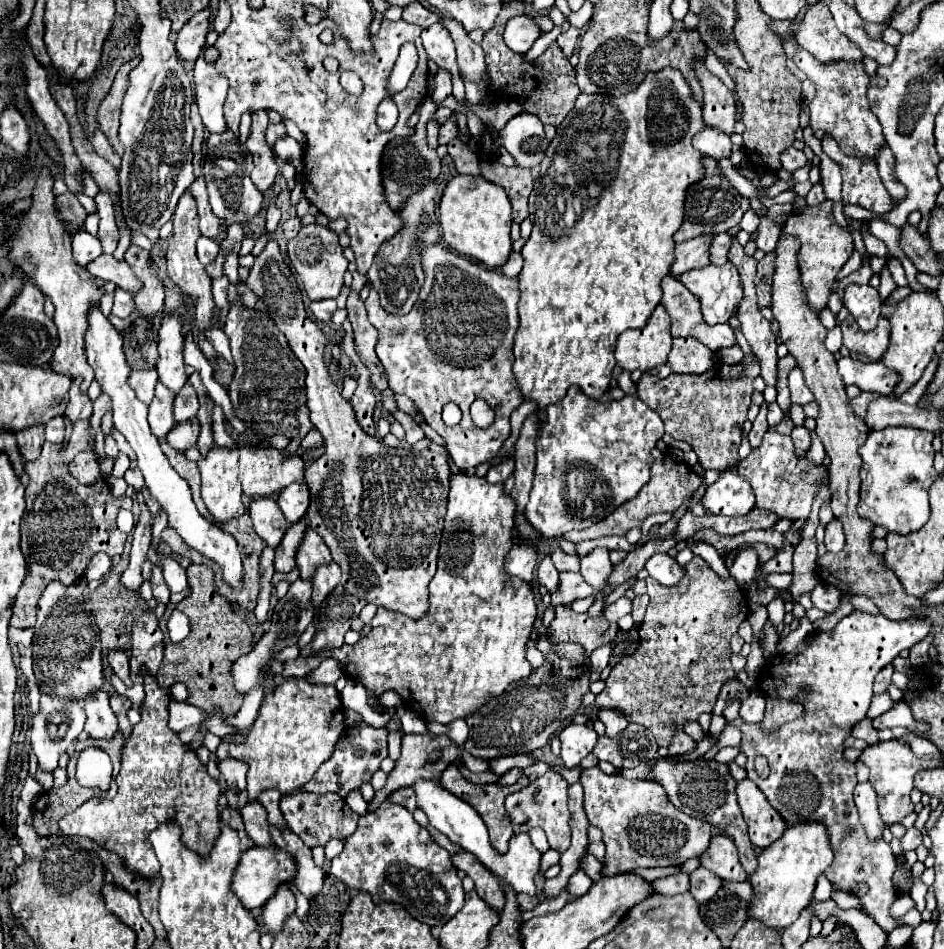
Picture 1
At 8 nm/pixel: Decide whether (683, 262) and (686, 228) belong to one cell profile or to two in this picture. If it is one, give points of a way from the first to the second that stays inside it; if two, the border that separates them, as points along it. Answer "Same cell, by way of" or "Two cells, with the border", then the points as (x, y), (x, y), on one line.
Two cells, with the border (676, 243), (682, 243), (685, 241), (690, 241), (691, 239), (696, 239), (697, 237), (704, 235), (708, 230)

